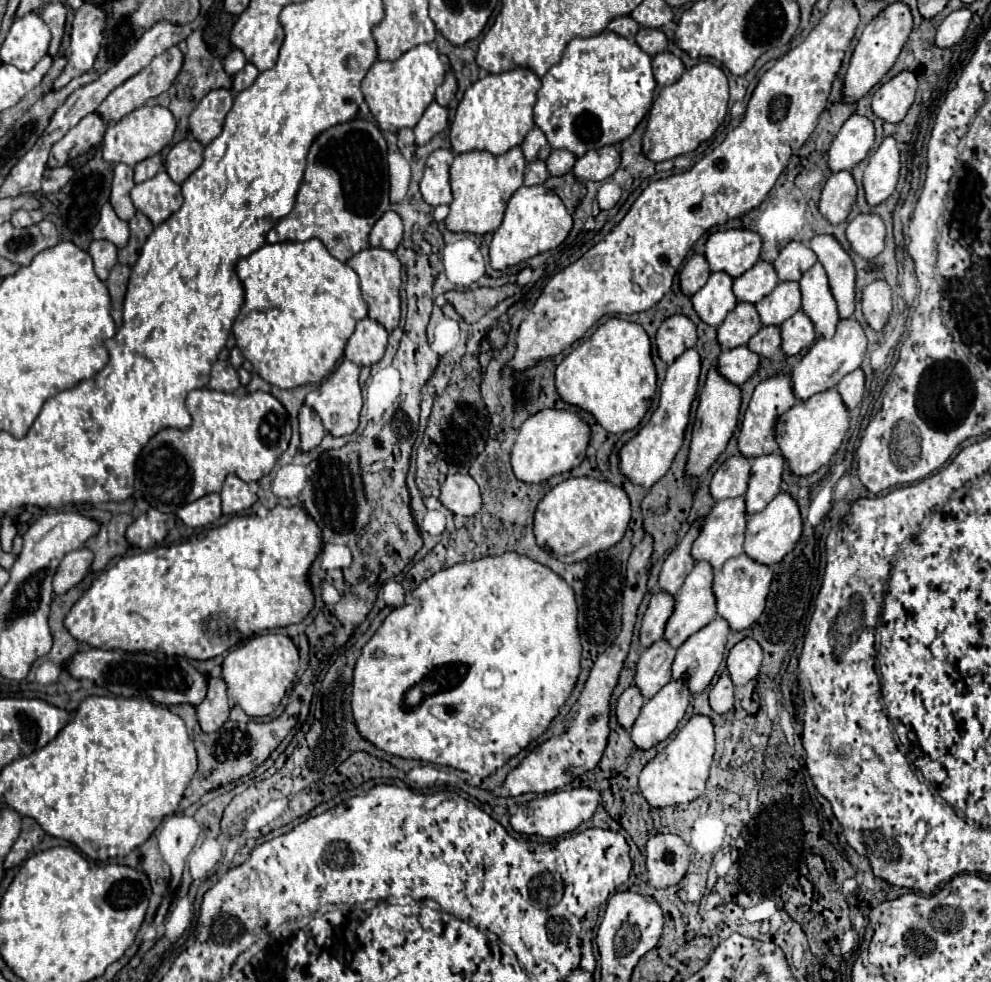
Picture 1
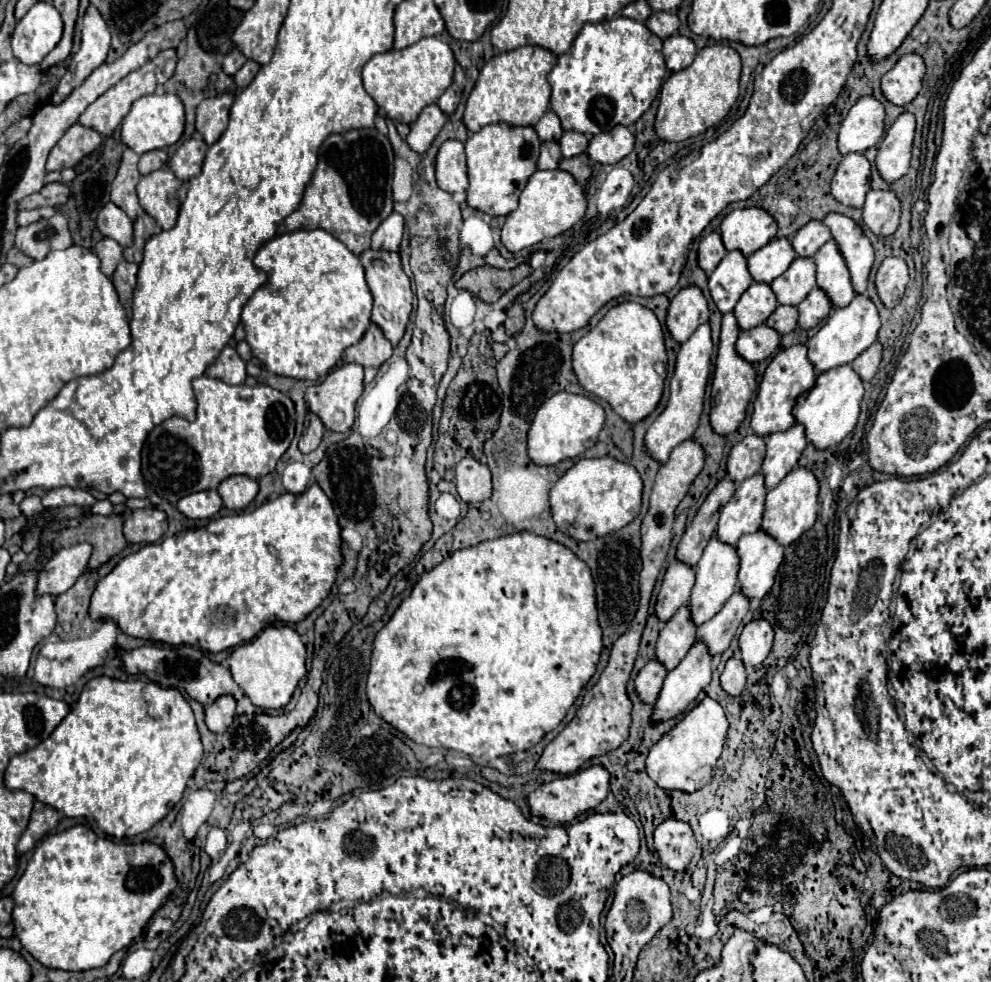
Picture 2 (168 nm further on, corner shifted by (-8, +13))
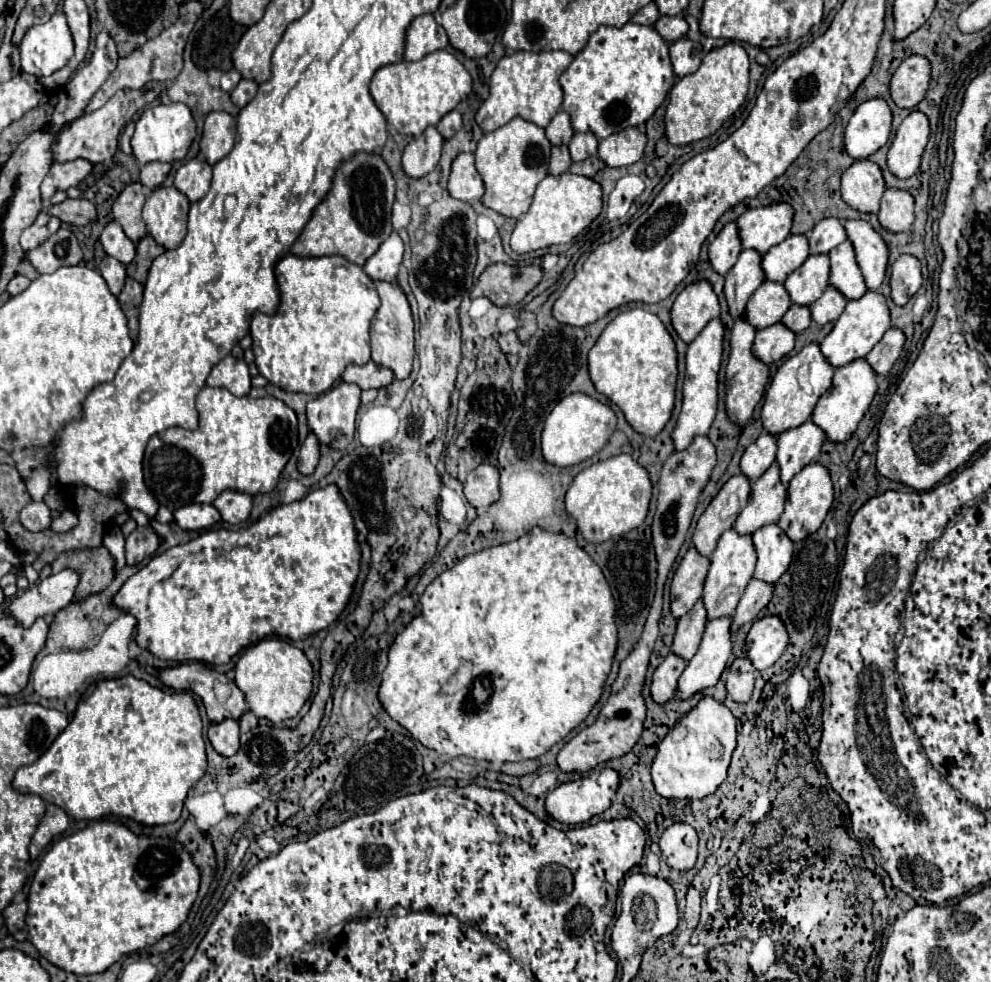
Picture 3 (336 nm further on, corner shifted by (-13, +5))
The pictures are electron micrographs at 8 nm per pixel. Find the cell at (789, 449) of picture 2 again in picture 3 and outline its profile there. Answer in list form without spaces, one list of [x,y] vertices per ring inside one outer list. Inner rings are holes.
[[[807,419],[799,427],[791,427],[779,433],[777,441],[777,463],[781,467],[781,481],[787,485],[793,475],[797,475],[805,465],[821,455],[821,445],[827,441],[827,435],[821,427]]]

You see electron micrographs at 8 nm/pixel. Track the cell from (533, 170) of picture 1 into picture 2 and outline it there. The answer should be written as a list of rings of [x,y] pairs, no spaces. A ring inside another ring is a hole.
[[[544,141],[542,149],[540,149],[540,157],[538,157],[538,169],[554,171],[554,169],[558,169],[560,159],[562,159],[560,145],[556,141]]]

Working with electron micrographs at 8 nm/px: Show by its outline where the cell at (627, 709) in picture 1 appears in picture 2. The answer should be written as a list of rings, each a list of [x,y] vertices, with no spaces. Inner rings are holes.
[[[648,661],[640,673],[636,675],[634,679],[634,687],[636,687],[636,693],[640,697],[642,703],[654,703],[658,699],[658,693],[662,689],[662,681],[666,677],[666,669],[656,661]]]

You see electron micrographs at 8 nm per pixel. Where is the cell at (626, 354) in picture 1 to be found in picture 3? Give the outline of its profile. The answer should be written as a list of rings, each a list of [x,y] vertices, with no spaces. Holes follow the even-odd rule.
[[[639,307],[619,313],[589,351],[589,375],[597,391],[619,405],[637,433],[655,437],[669,423],[675,407],[677,347],[657,315]]]

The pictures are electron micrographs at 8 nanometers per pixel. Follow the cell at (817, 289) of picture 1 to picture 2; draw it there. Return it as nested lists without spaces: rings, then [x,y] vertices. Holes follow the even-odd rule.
[[[830,239],[826,245],[820,247],[820,251],[814,255],[814,263],[816,263],[816,283],[828,295],[832,307],[834,309],[846,307],[856,293],[850,283],[848,267],[834,239]]]

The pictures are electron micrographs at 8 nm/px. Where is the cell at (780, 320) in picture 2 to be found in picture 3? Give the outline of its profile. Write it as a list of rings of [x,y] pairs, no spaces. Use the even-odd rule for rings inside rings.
[[[791,305],[789,311],[783,315],[783,325],[787,325],[791,331],[799,333],[811,325],[811,311],[805,305]]]

